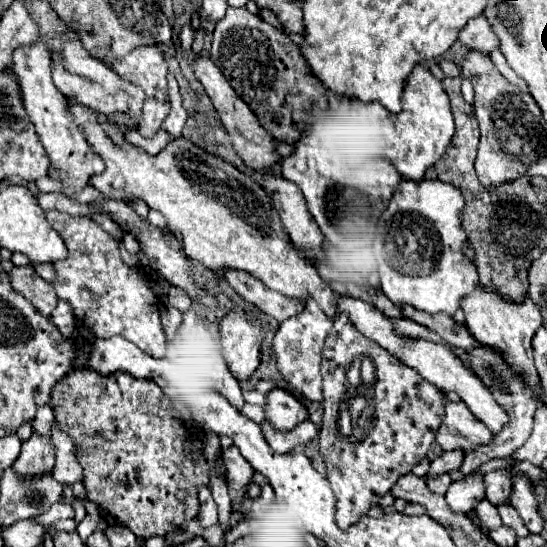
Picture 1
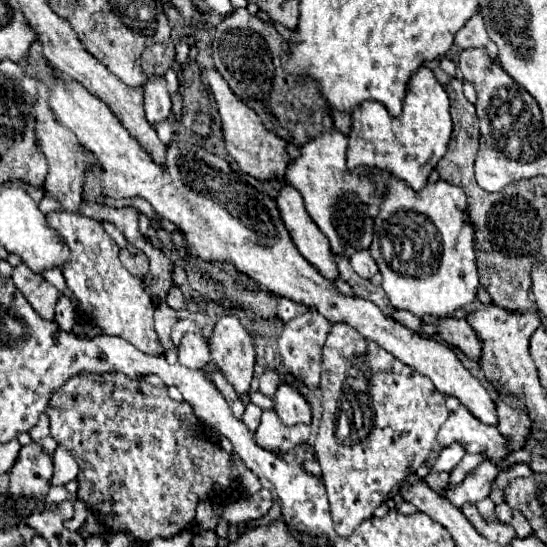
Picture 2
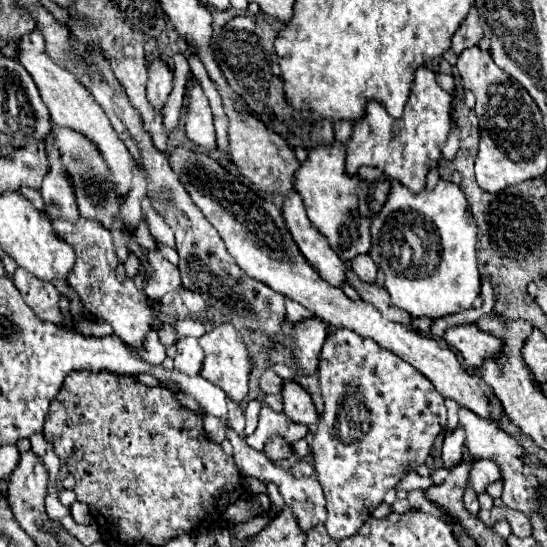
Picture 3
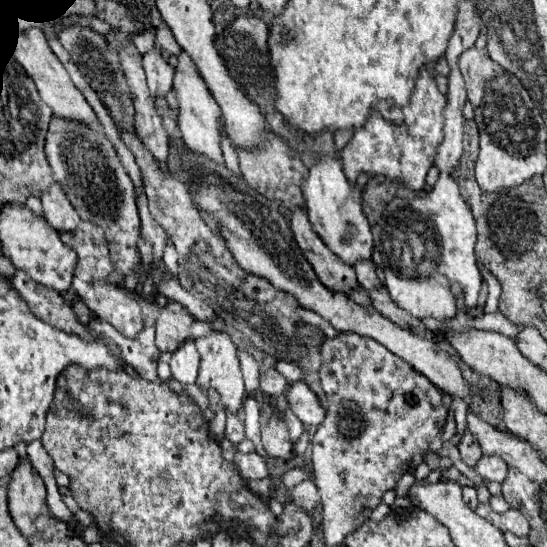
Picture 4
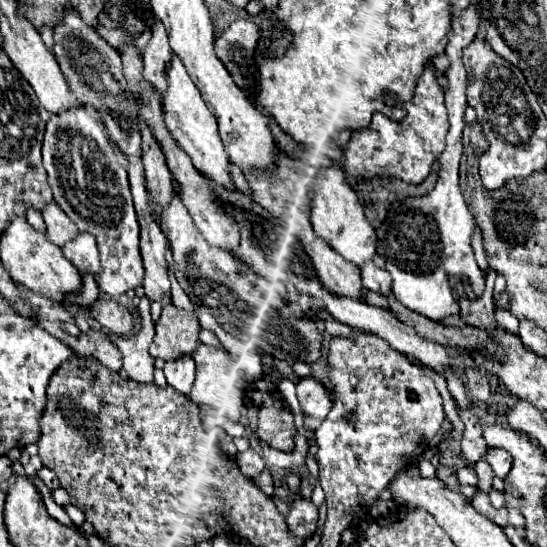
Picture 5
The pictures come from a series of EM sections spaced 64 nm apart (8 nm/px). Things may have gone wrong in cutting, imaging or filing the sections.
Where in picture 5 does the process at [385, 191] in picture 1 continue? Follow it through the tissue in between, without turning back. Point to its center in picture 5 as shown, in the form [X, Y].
[337, 216]

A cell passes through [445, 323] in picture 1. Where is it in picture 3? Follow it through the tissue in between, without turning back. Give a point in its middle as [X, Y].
[476, 347]

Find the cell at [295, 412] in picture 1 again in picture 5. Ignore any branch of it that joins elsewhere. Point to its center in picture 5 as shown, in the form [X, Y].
[315, 400]

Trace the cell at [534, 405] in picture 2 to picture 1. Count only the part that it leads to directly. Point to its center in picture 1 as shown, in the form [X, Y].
[508, 327]

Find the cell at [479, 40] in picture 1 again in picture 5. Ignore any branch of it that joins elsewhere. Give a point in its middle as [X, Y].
[426, 242]

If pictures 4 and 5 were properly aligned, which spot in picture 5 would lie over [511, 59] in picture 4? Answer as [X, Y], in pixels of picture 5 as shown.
[513, 54]

